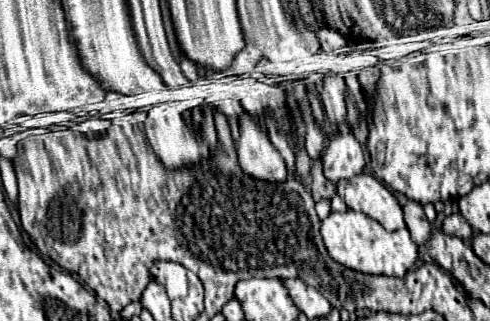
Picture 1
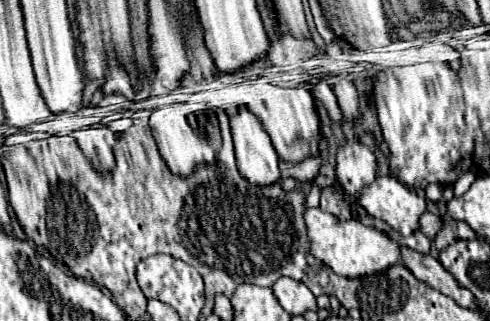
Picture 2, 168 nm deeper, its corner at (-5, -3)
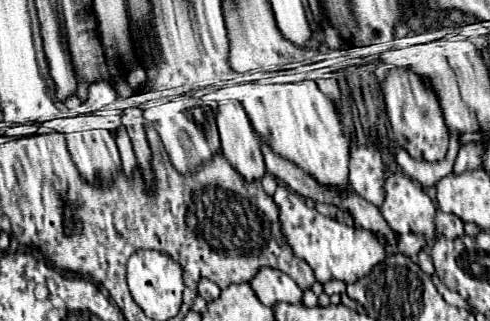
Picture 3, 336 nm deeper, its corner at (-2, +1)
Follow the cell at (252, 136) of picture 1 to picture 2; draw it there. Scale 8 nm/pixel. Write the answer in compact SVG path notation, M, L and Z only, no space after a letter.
M240 107L236 115L230 117L230 131L232 131L232 141L234 141L234 151L236 151L236 165L240 175L252 183L252 185L272 185L280 179L280 169L278 169L278 153L270 143L268 133L260 125L260 119L248 111L246 107Z

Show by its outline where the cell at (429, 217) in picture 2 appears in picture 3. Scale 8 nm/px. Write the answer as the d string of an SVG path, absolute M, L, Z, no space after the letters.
M437 209L435 231L437 235L445 235L447 239L457 239L463 235L463 221L457 221L457 217L449 213L441 213L441 209Z

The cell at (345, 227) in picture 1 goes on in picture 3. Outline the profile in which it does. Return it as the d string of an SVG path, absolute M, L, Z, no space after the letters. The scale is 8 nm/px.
M279 183L273 199L281 209L281 223L287 243L299 259L311 265L317 281L325 283L331 279L339 279L343 283L353 283L365 277L379 261L385 259L385 247L379 243L375 233L343 225L339 221L333 221L331 217L321 215L317 209L309 209L297 193L289 191L287 185Z

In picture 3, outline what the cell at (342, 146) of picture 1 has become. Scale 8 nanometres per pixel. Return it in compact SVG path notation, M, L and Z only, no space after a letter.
M351 145L351 151L349 151L349 185L357 195L367 199L369 203L373 203L377 207L381 205L381 201L385 197L385 191L381 189L381 185L383 185L383 161L381 161L381 155L375 147Z

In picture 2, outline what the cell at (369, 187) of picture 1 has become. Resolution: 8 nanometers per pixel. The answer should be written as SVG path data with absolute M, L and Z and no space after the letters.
M376 177L376 181L362 189L362 195L358 197L358 203L374 217L386 221L394 231L398 231L404 237L410 237L420 227L420 217L426 211L426 199L420 197L416 191L408 189L404 183L400 183L396 177Z

